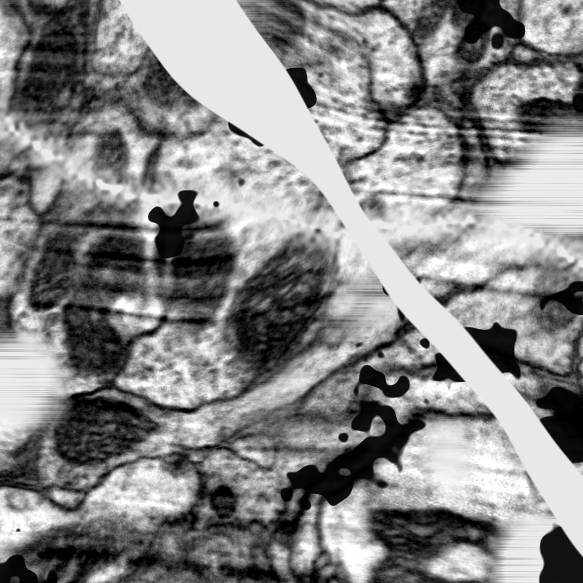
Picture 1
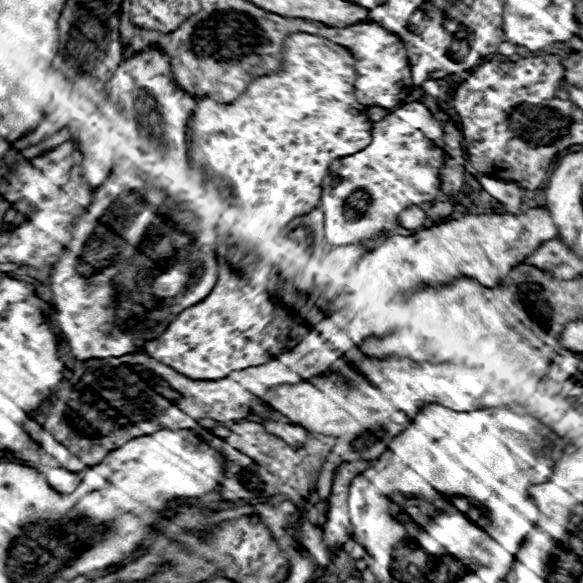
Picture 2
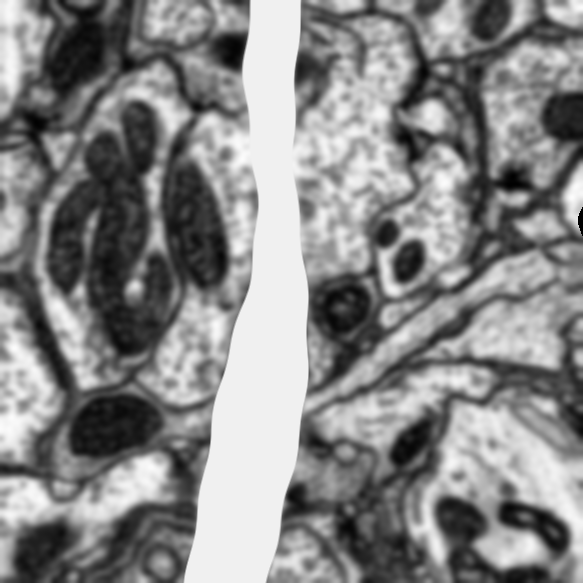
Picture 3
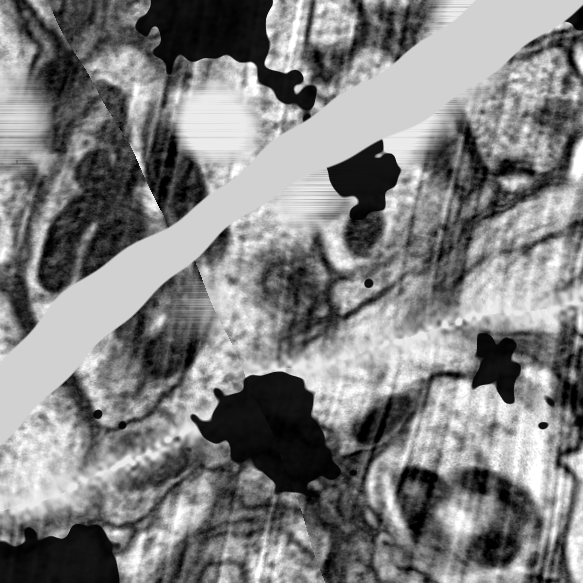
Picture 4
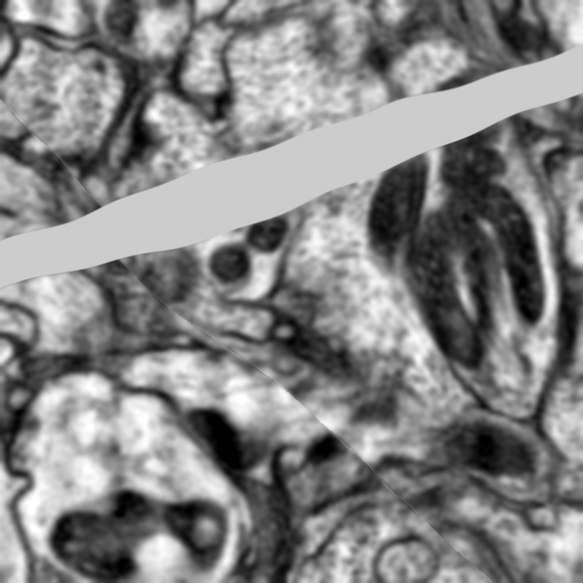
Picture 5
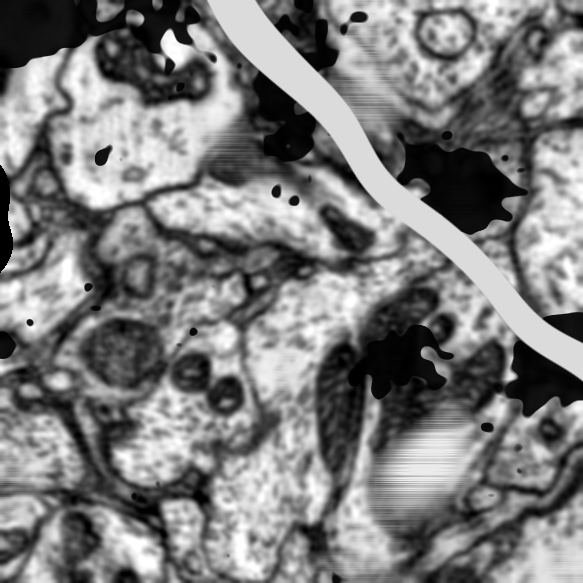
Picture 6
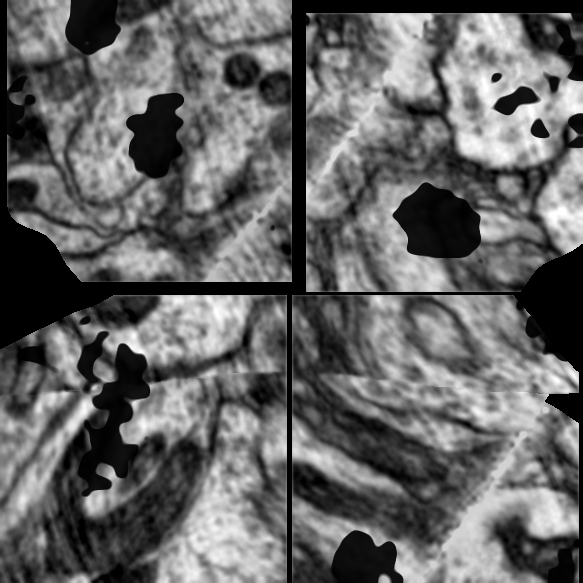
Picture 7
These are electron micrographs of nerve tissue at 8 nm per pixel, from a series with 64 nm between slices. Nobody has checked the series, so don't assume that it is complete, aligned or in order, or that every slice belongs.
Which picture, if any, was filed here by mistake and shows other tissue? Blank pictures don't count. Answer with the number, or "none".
none

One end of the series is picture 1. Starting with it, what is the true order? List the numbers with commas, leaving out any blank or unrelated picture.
1, 2, 3, 4, 5, 6, 7

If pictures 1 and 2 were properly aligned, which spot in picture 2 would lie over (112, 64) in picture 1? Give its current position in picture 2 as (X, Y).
(144, 25)

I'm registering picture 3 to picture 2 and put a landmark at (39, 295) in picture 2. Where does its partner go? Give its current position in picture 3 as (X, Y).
(30, 317)

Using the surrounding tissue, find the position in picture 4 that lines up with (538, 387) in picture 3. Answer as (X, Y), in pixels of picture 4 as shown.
(535, 357)

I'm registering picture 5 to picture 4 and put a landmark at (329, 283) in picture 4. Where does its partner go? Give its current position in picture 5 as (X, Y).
(271, 309)

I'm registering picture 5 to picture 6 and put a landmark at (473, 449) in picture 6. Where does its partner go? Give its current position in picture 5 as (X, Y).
(530, 177)

